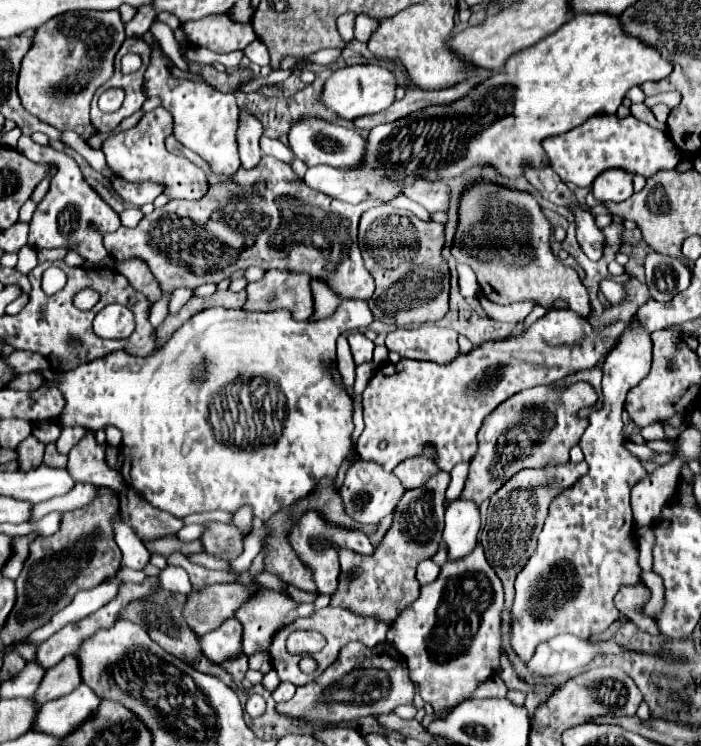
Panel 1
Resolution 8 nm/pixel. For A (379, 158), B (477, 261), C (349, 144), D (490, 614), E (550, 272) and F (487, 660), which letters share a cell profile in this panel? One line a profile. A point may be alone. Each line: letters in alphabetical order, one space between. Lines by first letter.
A
B E
C
D F

